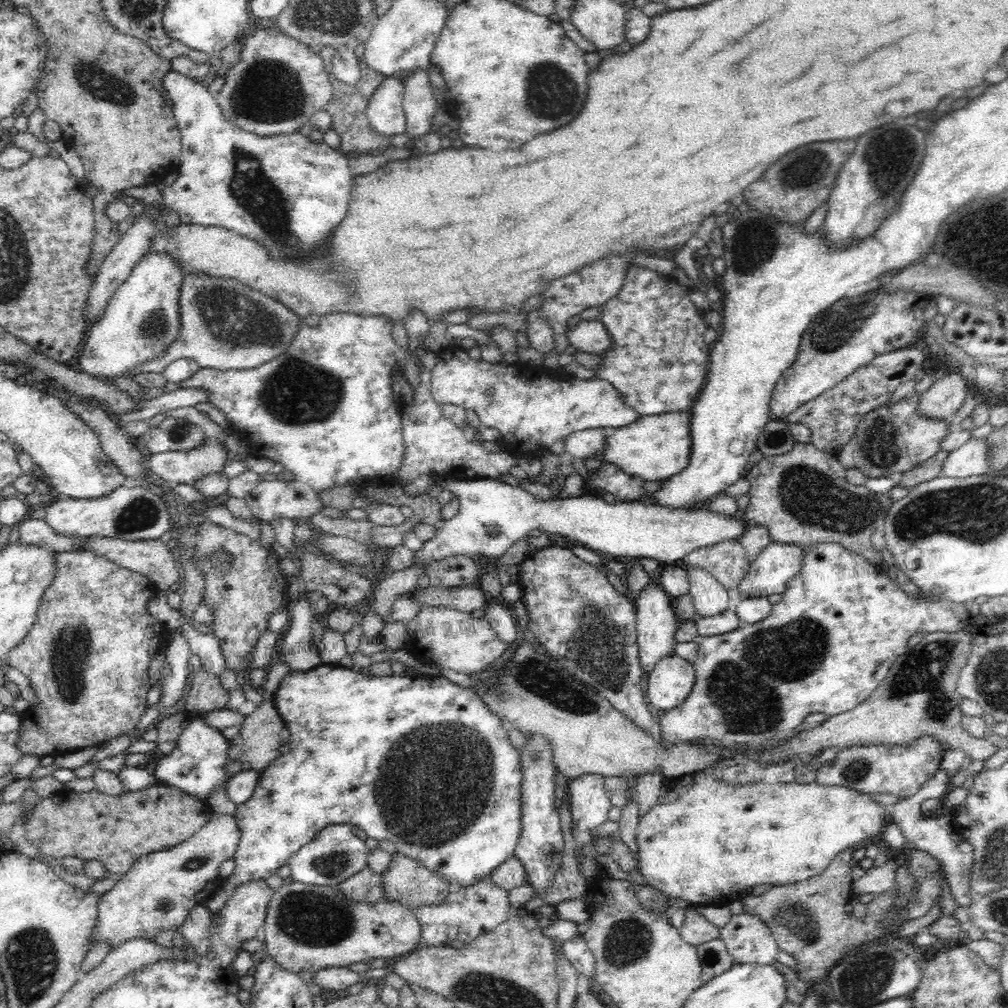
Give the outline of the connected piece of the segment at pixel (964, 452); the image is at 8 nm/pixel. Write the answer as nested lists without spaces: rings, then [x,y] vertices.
[[[985,438],[970,439],[960,448],[947,454],[944,459],[940,477],[966,478],[990,474],[989,442]]]

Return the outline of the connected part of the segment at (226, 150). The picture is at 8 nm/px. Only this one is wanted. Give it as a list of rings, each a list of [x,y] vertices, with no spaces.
[[[174,70],[167,72],[162,77],[162,86],[163,89],[168,92],[168,98],[173,100],[174,118],[176,119],[180,135],[182,135],[182,154],[179,159],[180,171],[178,179],[172,186],[168,186],[168,188],[162,187],[160,191],[164,199],[164,205],[176,211],[182,223],[234,230],[234,232],[238,232],[238,234],[242,234],[242,236],[250,236],[250,240],[258,240],[262,246],[268,248],[270,256],[274,256],[274,258],[290,258],[290,256],[298,258],[298,256],[306,256],[310,250],[318,248],[318,246],[330,236],[330,232],[342,222],[342,218],[346,216],[346,210],[348,210],[350,188],[352,188],[354,177],[349,166],[348,156],[344,153],[340,153],[338,148],[334,149],[326,145],[326,142],[319,144],[319,142],[311,141],[308,136],[302,136],[298,131],[286,135],[262,137],[235,127],[222,115],[222,109],[217,103],[215,95],[210,93],[203,83],[197,83],[180,72]]]

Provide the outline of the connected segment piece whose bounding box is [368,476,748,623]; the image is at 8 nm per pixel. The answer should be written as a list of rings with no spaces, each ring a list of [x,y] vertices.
[[[436,476],[435,482],[459,499],[459,510],[450,520],[443,520],[436,534],[414,553],[415,563],[412,566],[378,580],[368,602],[385,623],[390,622],[394,601],[410,595],[410,590],[417,587],[418,577],[426,572],[422,566],[448,556],[478,556],[494,560],[535,528],[549,535],[560,534],[576,540],[581,546],[611,559],[621,556],[646,557],[669,565],[680,563],[693,550],[722,541],[739,541],[748,529],[740,516],[716,514],[706,504],[692,508],[668,508],[642,500],[608,503],[602,496],[588,494],[542,500],[529,493],[524,486],[513,486],[499,479],[454,480]]]

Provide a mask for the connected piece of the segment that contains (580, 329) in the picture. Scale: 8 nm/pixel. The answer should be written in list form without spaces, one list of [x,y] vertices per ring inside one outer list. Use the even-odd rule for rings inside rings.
[[[582,319],[573,328],[566,329],[567,342],[577,352],[601,355],[611,347],[611,338],[600,321]]]

